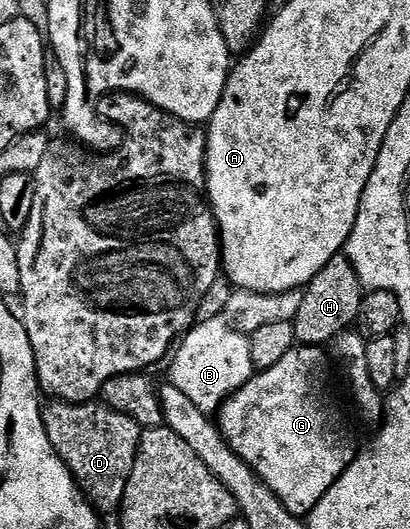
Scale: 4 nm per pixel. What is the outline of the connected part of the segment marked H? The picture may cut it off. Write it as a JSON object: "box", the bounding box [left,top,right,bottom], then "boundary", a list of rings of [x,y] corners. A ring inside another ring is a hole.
{"box":[293,254,367,346],"boundary":[[[342,254],[331,258],[319,274],[304,289],[303,303],[299,306],[299,314],[293,319],[293,329],[298,345],[325,346],[336,341],[343,332],[350,331],[359,318],[359,306],[367,291],[366,285],[359,282],[359,274],[355,274],[355,266],[348,256]]]}

